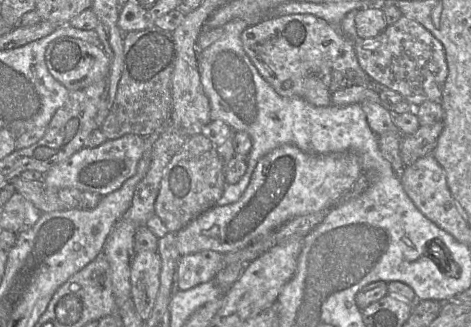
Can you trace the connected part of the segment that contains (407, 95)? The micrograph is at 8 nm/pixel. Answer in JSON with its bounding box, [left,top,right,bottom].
[353,16,448,107]

